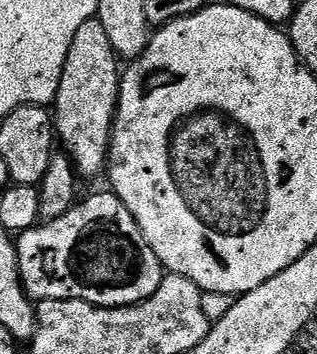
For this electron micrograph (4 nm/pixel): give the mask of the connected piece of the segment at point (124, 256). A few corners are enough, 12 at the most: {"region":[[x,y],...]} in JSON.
{"region":[[113,193],[17,236],[35,301],[131,307],[160,257]]}

